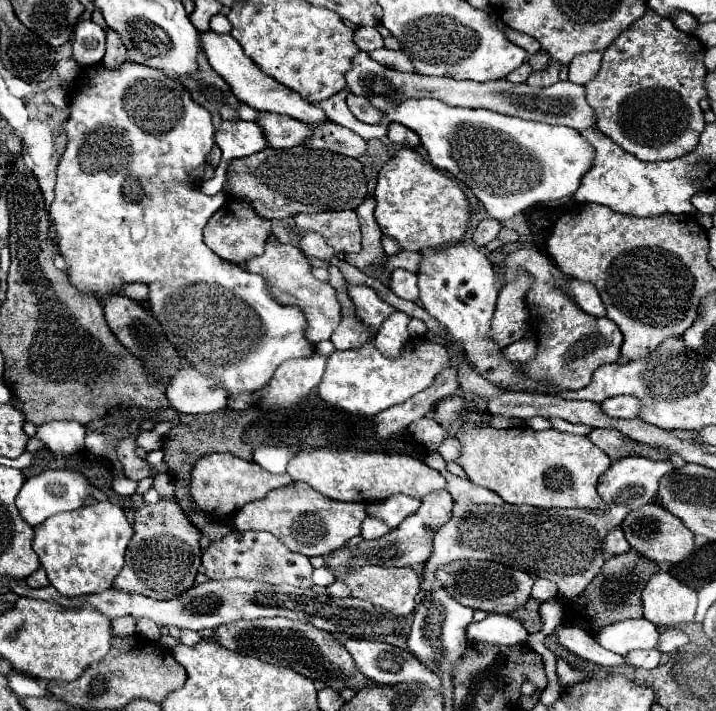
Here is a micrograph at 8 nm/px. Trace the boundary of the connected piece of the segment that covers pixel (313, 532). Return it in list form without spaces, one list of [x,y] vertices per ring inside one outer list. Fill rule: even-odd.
[[[292,481],[290,485],[272,491],[258,503],[248,503],[236,513],[236,531],[268,531],[278,537],[290,551],[306,557],[326,557],[336,549],[342,549],[352,537],[360,535],[360,525],[366,519],[364,503],[342,503],[328,499],[314,491],[308,483]]]

